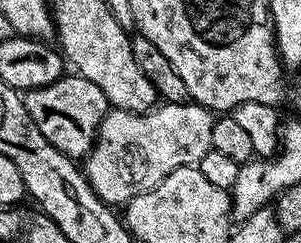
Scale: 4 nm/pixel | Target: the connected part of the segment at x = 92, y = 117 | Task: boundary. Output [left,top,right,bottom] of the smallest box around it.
[23,73,111,159]

